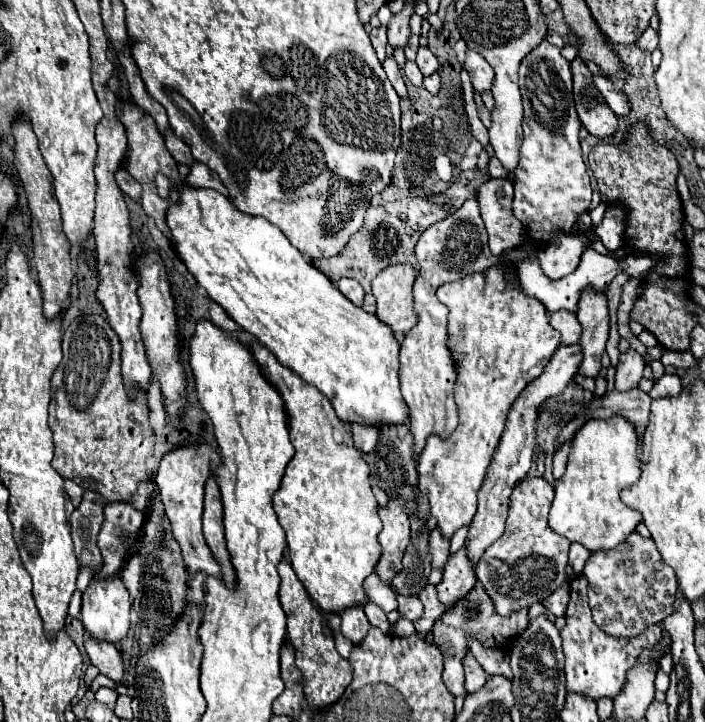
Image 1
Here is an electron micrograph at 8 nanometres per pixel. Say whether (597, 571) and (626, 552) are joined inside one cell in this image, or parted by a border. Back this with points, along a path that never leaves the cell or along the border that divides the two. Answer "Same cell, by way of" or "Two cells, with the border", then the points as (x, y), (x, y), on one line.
Same cell, by way of (598, 572)

